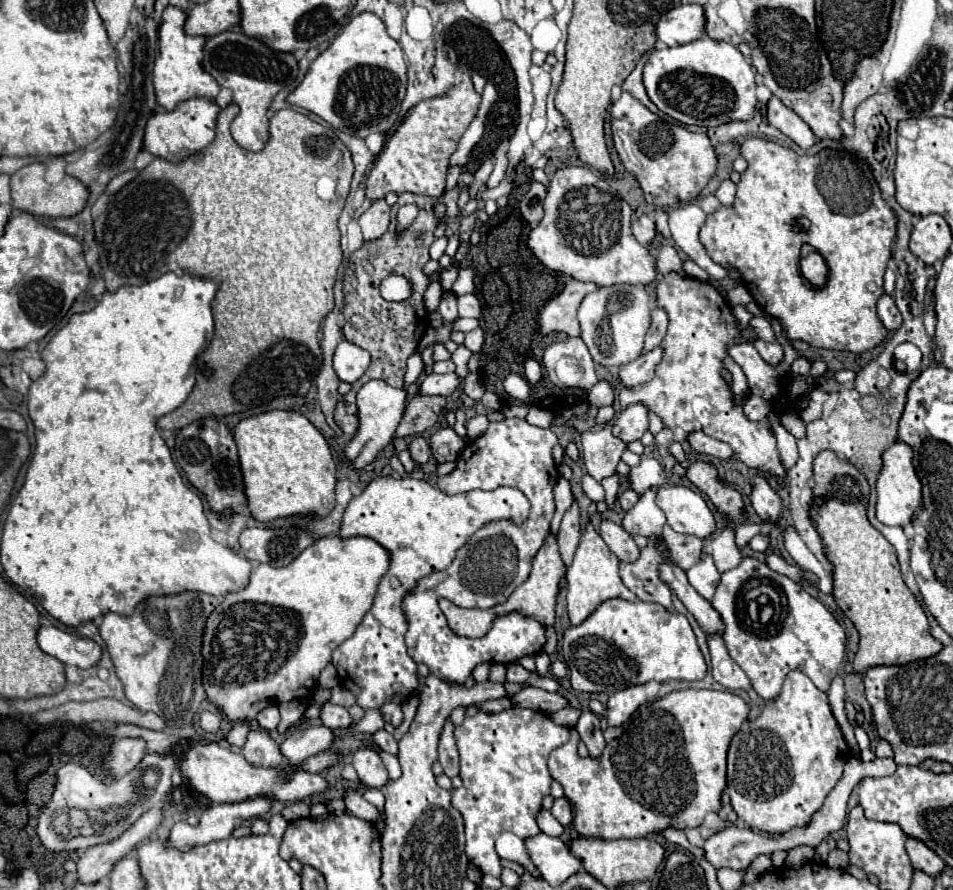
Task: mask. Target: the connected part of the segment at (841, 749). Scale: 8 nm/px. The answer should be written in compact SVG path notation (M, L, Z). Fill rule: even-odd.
M794 670L786 676L780 696L766 702L762 714L734 734L728 748L728 794L732 808L750 828L768 834L782 834L796 826L806 826L812 814L824 804L828 792L842 776L842 766L850 758L850 750L832 716L826 694L820 692L808 676Z

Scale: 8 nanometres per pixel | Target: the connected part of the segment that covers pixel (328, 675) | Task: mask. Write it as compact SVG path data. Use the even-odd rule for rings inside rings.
M328 664L324 670L322 670L322 674L320 674L320 678L318 678L318 686L320 688L334 688L334 686L338 686L338 674L336 674L336 668L332 666L332 664Z

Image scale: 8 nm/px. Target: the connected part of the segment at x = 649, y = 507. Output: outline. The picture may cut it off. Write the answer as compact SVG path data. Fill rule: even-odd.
M648 490L636 502L636 506L626 512L626 516L622 520L622 528L630 536L646 536L646 538L650 538L652 534L656 534L656 536L662 534L662 528L666 524L666 516L656 506L654 498L656 498L656 490Z

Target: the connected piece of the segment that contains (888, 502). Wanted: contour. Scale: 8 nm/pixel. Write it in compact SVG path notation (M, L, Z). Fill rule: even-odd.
M904 442L892 444L882 454L882 470L876 478L876 518L886 526L906 526L910 524L910 518L920 508L920 496L922 486L916 476L916 470L912 466L912 448Z

